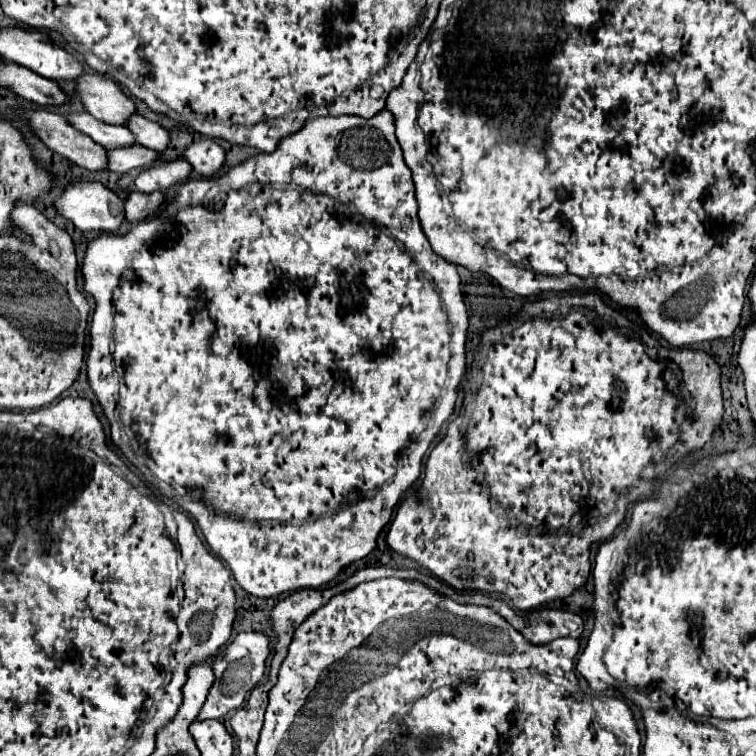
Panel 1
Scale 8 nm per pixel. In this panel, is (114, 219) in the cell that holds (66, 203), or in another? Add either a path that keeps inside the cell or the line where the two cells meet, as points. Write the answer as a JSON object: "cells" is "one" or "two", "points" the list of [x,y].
{"cells":"one","points":[[104,209],[111,220]]}

